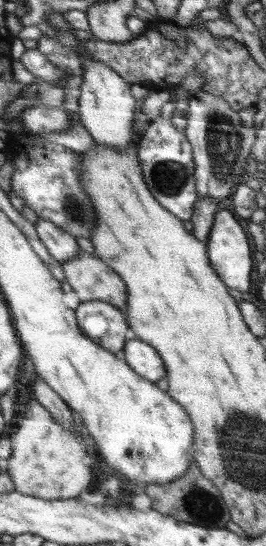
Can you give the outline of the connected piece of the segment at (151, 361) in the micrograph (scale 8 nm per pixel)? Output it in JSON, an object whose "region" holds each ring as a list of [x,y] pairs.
{"region":[[[131,337],[124,349],[125,362],[128,362],[133,371],[148,379],[149,382],[156,384],[162,378],[168,376],[164,359],[161,358],[156,347],[151,346],[148,342]]]}

